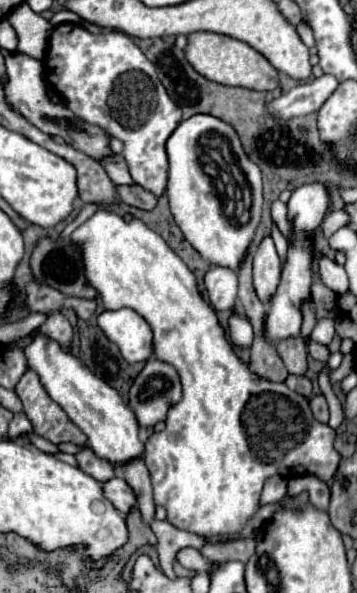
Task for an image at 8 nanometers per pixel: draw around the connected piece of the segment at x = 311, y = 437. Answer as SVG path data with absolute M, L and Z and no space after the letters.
M98 208L72 236L84 264L88 284L98 292L108 310L128 306L136 310L154 334L154 356L172 364L182 380L184 396L170 408L166 428L146 440L144 464L152 478L154 502L164 506L168 522L200 536L240 532L244 524L256 514L262 484L268 476L302 476L314 474L328 482L340 462L334 448L336 432L328 424L312 418L306 398L292 392L284 384L264 380L248 370L248 366L232 352L224 330L218 324L216 312L208 306L196 284L196 276L176 256L160 234L150 230L142 220L126 222L108 208Z

